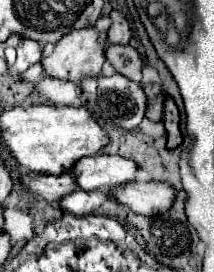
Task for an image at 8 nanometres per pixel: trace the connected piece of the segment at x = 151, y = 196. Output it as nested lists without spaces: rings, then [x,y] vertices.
[[[129,181],[121,187],[111,189],[109,195],[113,195],[117,203],[129,207],[133,213],[159,215],[159,213],[165,213],[173,205],[175,189],[167,183]]]

